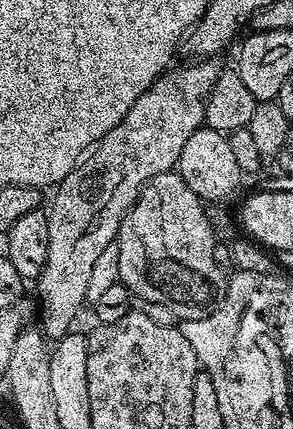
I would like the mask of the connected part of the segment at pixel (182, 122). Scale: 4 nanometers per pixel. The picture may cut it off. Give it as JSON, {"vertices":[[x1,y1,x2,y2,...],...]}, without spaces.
{"vertices":[[194,59,186,63,190,65,182,65,179,69,174,67,163,73,154,86,144,91,136,103,132,103,128,115,124,115,124,119,120,119,112,131,104,134,53,190,54,202,48,205,48,259,36,281,40,295,40,321,42,317,40,327,49,340,57,341,73,328,72,323,80,307,85,304,87,287,96,261,108,243,116,240,120,223,126,218,126,212,134,206,139,189,156,175,171,172,177,166,180,151,184,143,188,143,192,131,203,128,206,100,220,72,218,63,214,59]]}

